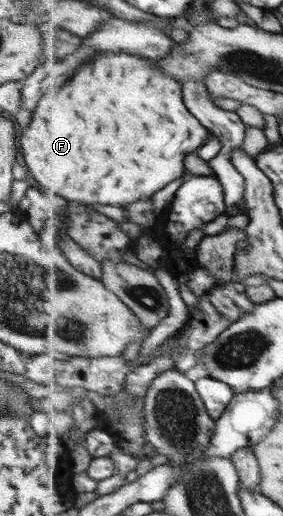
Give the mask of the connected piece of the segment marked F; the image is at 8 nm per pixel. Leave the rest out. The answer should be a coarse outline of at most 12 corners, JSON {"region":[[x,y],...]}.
{"region":[[102,51],[21,119],[20,174],[131,205],[211,137],[155,60]]}

